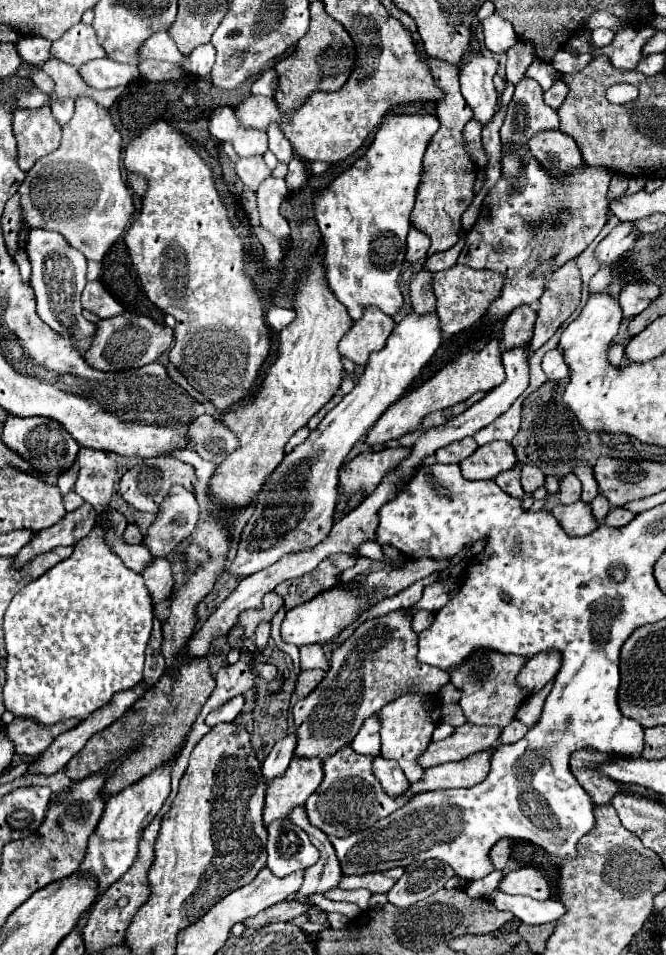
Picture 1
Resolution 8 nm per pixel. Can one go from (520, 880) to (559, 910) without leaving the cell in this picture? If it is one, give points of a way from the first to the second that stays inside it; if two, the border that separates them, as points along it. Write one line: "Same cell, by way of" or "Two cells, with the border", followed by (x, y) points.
Two cells, with the border (498, 889), (507, 894), (529, 896), (535, 900), (541, 901), (548, 900), (552, 896)

